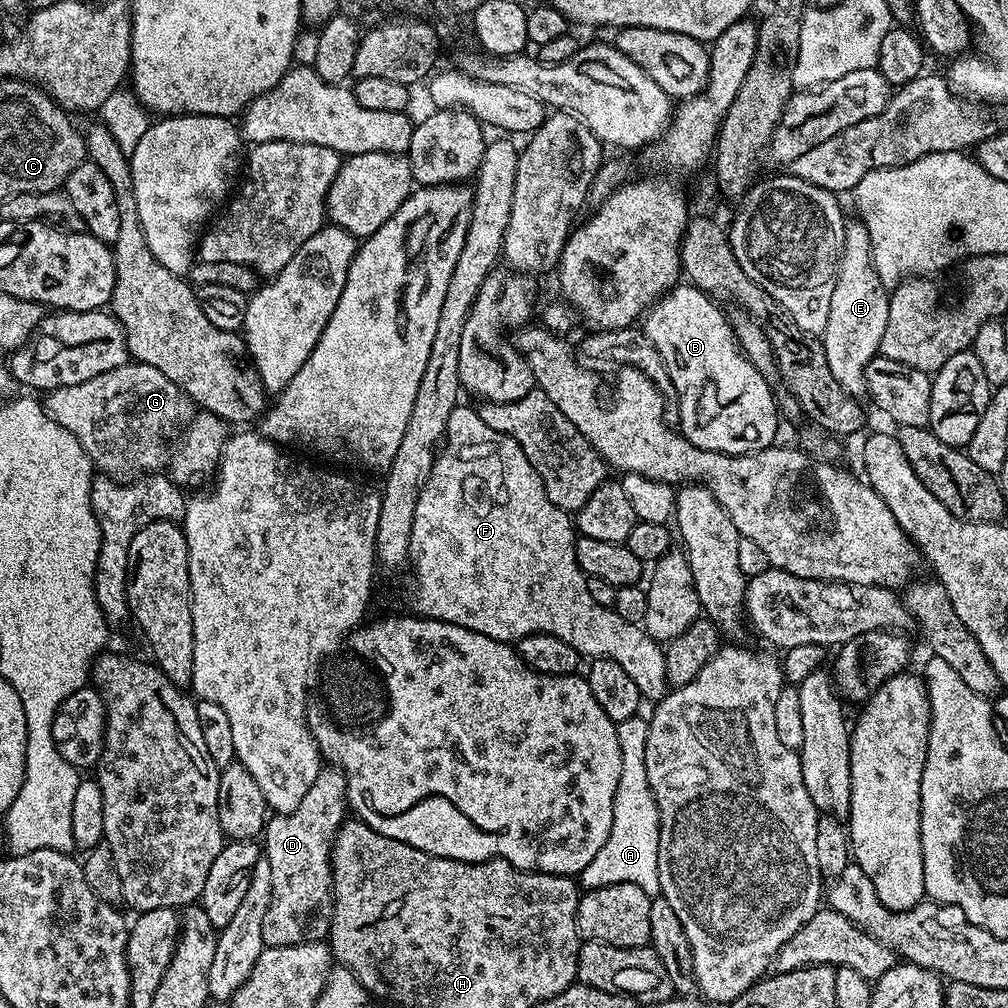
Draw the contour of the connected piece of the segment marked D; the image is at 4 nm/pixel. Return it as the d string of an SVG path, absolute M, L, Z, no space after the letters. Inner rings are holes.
M328 766L294 810L273 815L265 823L262 856L270 862L273 892L262 925L264 947L294 946L321 935L326 910L332 906L332 843L349 812L346 778L339 768Z

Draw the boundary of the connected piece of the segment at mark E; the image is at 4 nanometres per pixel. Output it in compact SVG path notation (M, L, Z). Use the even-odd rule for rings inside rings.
M859 218L849 219L844 225L844 249L834 294L830 297L830 318L826 318L822 343L830 372L850 395L857 398L865 395L864 371L879 353L882 334L886 334L886 322L890 318L889 295L889 289L885 288L878 278L878 270L872 265L870 234L866 226Z

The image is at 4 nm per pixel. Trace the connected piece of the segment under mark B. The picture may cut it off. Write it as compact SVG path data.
M680 282L648 309L643 317L642 327L664 359L668 376L674 382L674 400L675 403L680 403L678 431L681 435L704 451L734 456L750 455L777 443L776 427L781 420L778 415L778 400L772 397L769 377L761 374L744 357L740 343L732 332L729 317L726 312L724 316L723 310L715 303L719 304L704 289L697 288L691 282Z

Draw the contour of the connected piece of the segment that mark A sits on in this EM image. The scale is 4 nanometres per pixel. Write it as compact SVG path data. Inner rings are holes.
M637 714L616 725L618 746L622 750L622 775L618 778L618 790L614 794L614 822L610 826L610 834L602 850L598 850L590 866L586 866L578 874L581 889L601 888L618 882L634 882L634 886L642 886L648 896L655 898L661 895L662 866L658 862L660 811L650 790L650 778L646 778L648 720L642 717L643 715Z

